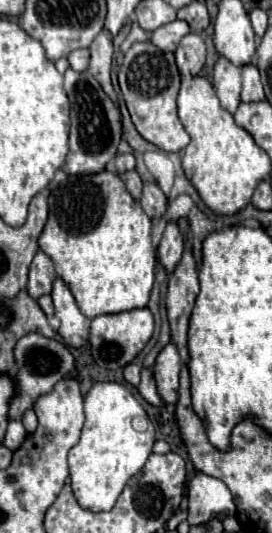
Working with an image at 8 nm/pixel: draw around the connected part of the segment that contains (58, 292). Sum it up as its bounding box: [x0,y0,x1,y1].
[52,279,90,347]

